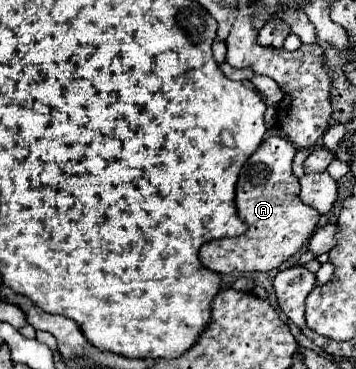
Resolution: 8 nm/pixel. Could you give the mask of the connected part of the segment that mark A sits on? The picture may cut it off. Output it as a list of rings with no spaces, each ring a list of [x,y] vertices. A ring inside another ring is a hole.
[[[278,135],[262,141],[260,149],[246,161],[236,185],[236,207],[240,219],[248,225],[244,235],[234,239],[216,239],[200,249],[204,267],[216,273],[242,277],[252,271],[272,271],[296,255],[314,235],[320,213],[304,205],[298,197],[298,179],[292,173],[296,147]]]

